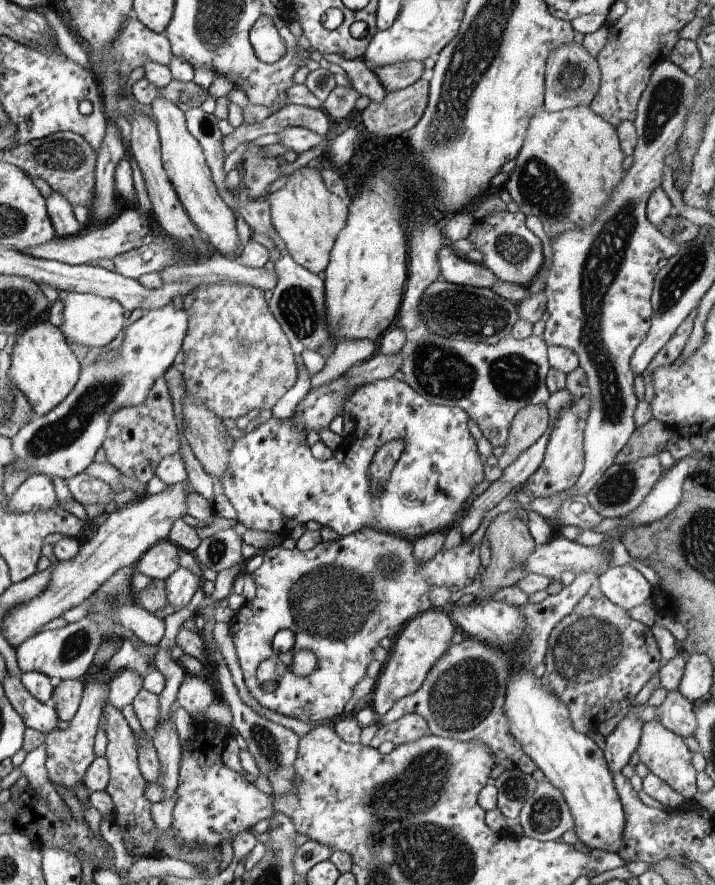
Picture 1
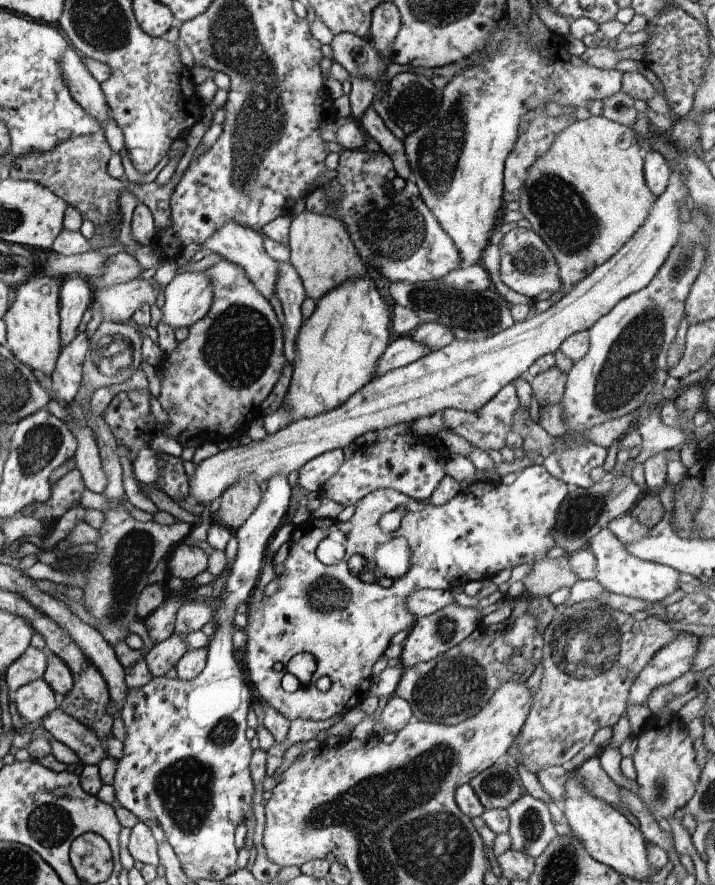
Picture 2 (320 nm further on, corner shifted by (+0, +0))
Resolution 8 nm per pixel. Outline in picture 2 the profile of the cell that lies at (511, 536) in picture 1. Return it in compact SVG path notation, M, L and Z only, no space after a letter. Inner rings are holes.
M566 554L558 558L545 556L533 563L532 571L522 580L527 596L549 596L560 588L574 586L580 578L572 565Z

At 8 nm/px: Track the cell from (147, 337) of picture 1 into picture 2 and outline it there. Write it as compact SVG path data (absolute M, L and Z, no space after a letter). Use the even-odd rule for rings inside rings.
M208 270L187 272L176 275L162 291L161 309L164 315L161 321L169 324L174 330L181 326L189 327L197 320L204 318L213 303L213 281L209 279Z

